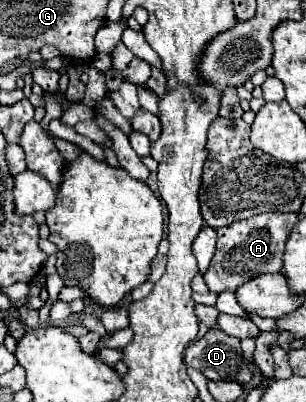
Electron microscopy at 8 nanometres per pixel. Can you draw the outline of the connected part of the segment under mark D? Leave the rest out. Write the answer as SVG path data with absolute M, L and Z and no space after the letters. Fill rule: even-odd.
M210 328L202 340L186 350L184 362L200 370L208 380L234 380L248 384L252 380L250 364L240 356L238 338L232 338L218 328Z

